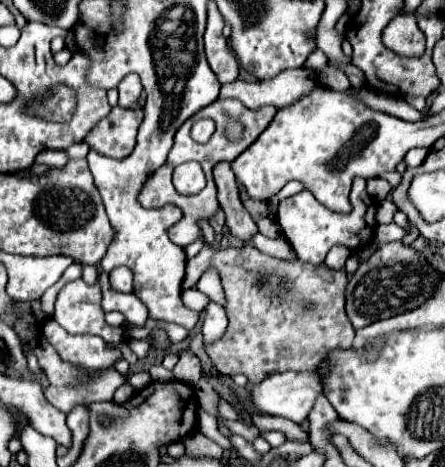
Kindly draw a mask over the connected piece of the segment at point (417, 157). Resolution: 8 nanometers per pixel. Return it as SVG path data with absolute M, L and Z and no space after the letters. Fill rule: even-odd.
M413 148L413 150L409 150L407 156L405 156L407 166L419 166L419 164L423 164L427 152L429 152L427 148Z

